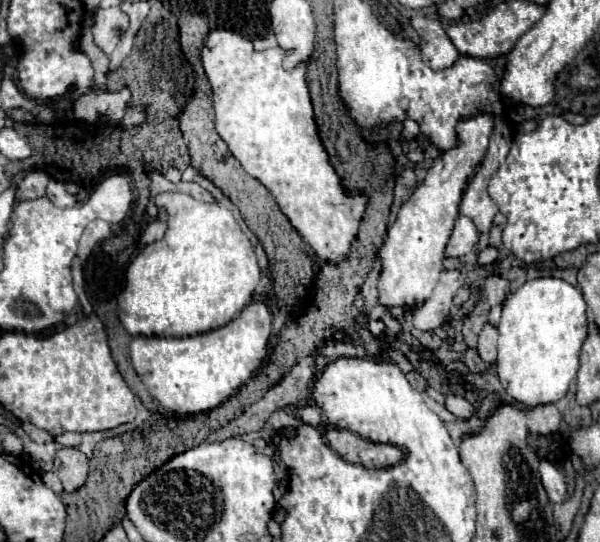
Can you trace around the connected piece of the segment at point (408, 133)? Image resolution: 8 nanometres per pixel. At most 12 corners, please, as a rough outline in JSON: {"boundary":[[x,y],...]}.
{"boundary":[[412,119],[402,123],[400,141],[412,141],[418,135],[418,125]]}

